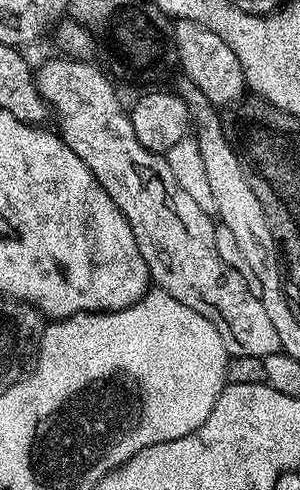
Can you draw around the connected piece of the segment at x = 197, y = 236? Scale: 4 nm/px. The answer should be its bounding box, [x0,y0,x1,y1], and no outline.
[35,57,280,359]

